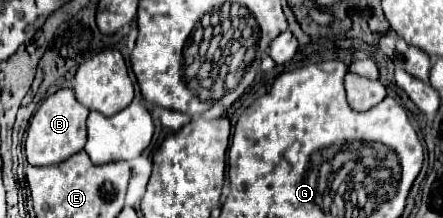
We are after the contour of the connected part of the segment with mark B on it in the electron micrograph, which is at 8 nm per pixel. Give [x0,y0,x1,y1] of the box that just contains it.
[25,89,89,167]

